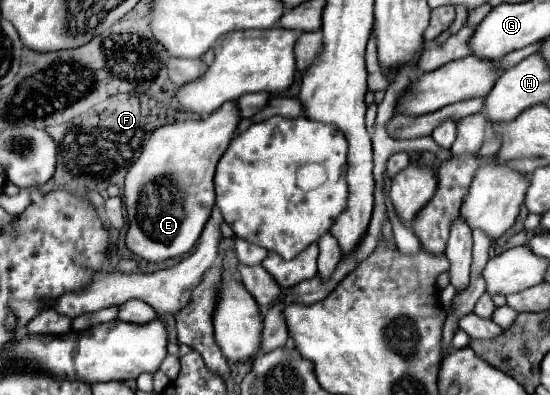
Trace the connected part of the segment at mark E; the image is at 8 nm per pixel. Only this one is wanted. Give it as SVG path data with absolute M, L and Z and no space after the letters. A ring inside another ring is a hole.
M231 102L205 120L183 120L153 132L139 160L125 176L123 194L129 220L125 244L135 256L147 262L163 262L193 250L215 204L215 166L227 150L231 132L239 120L235 102Z

